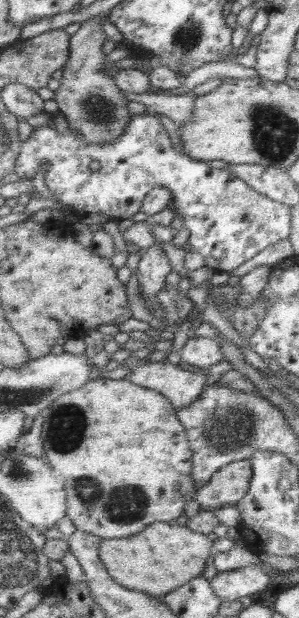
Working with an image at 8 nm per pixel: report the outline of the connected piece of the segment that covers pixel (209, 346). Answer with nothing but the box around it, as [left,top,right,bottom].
[178,336,225,369]

